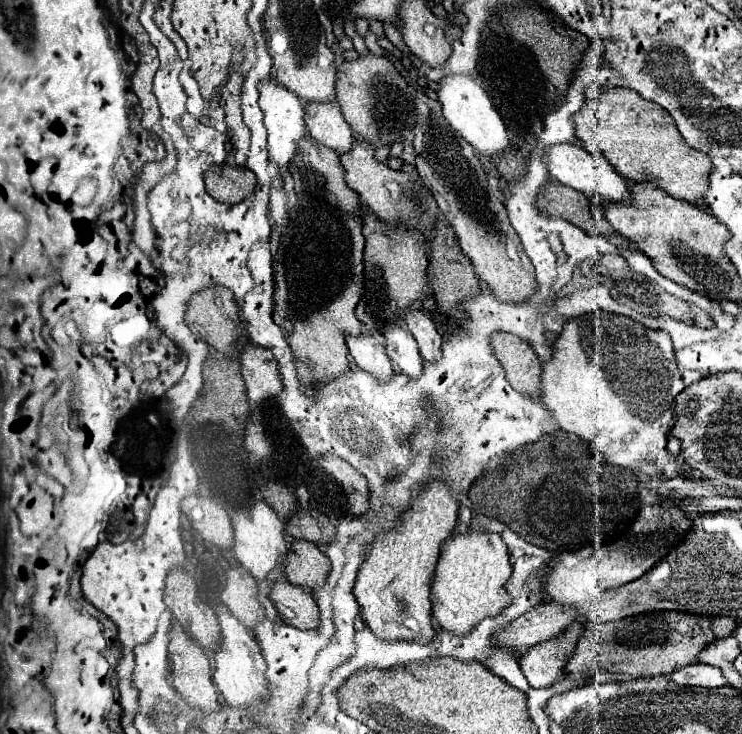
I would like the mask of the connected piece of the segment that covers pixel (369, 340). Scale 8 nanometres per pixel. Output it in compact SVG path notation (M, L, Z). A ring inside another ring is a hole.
M371 333L347 335L345 341L347 341L347 347L349 347L353 361L361 369L373 373L381 381L387 381L391 377L391 373L393 373L391 361L385 355L385 349L375 335L371 335Z

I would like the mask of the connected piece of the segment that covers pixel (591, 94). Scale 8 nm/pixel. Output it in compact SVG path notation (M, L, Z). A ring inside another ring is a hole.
M591 83L585 89L585 105L571 119L583 147L593 155L605 157L625 179L633 183L655 181L675 199L685 199L695 205L703 203L701 195L707 187L709 157L693 151L681 139L673 119L669 119L661 107L637 95L637 91Z

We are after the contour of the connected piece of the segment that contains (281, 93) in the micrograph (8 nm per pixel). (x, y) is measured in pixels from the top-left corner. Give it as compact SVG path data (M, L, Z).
M275 77L269 81L263 81L259 85L259 107L265 115L265 127L267 127L267 143L269 143L269 161L277 167L277 173L283 175L281 167L287 167L297 151L297 139L305 137L305 123L303 123L303 107L297 95L289 89L285 89L281 83L277 83Z

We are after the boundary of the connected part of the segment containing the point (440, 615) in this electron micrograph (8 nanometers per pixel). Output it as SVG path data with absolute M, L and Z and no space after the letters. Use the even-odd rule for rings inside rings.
M457 527L451 537L441 543L437 569L431 579L431 603L437 623L455 635L465 635L465 631L471 631L481 619L501 613L501 609L509 605L509 595L505 595L505 579L509 579L509 573L507 545L499 533L461 531Z

